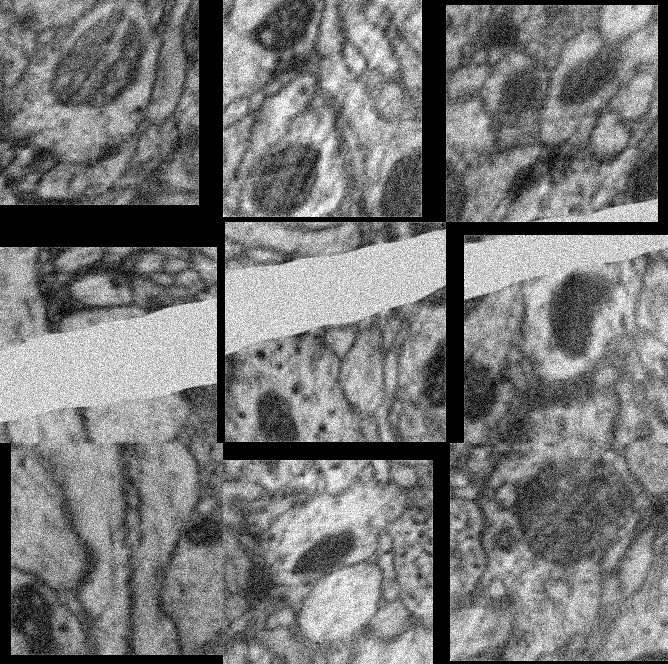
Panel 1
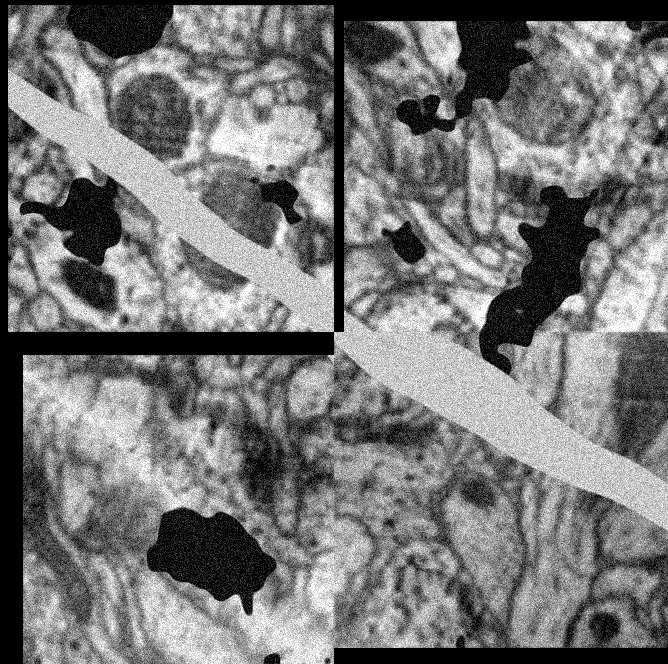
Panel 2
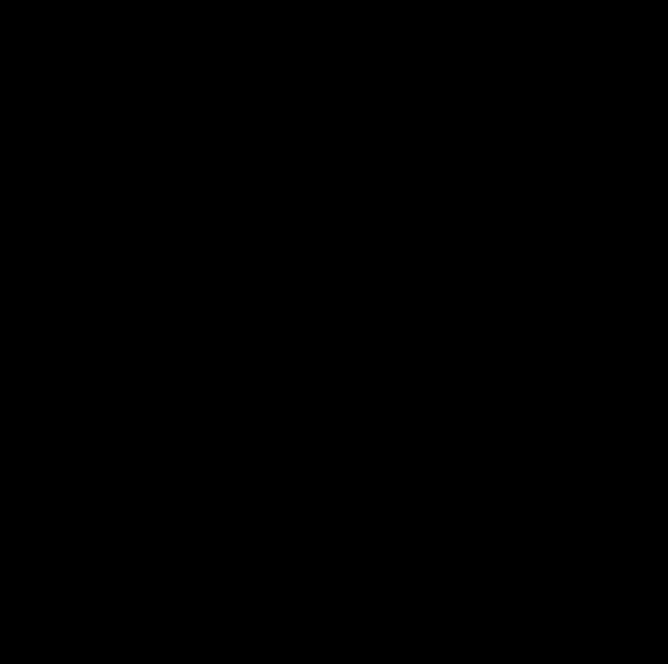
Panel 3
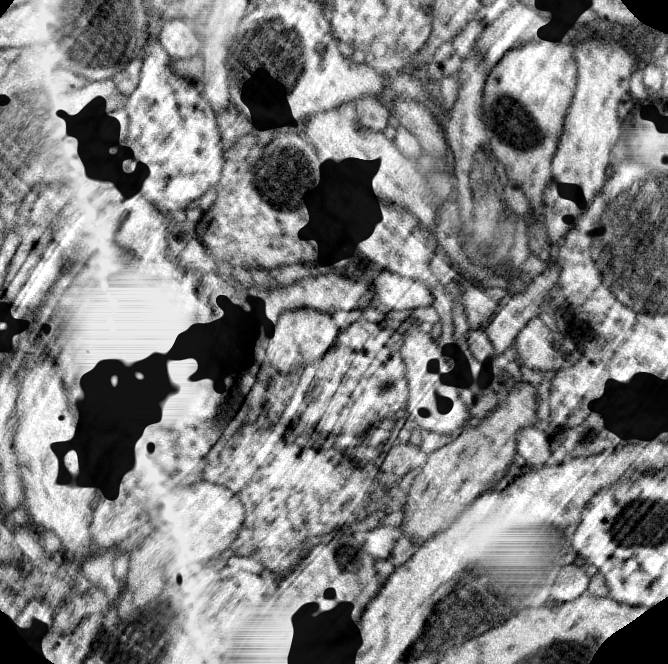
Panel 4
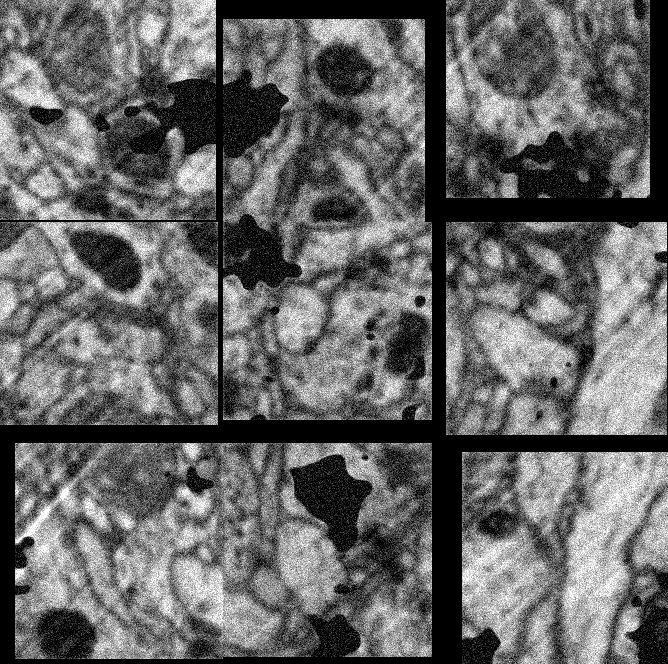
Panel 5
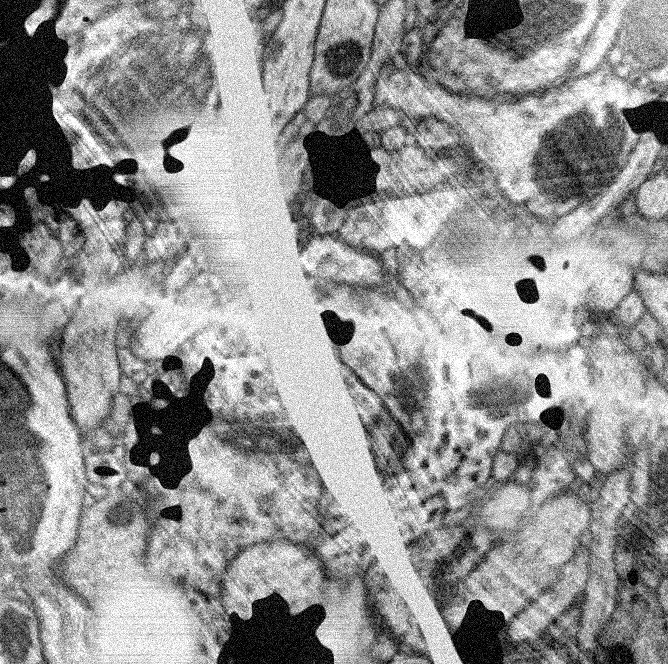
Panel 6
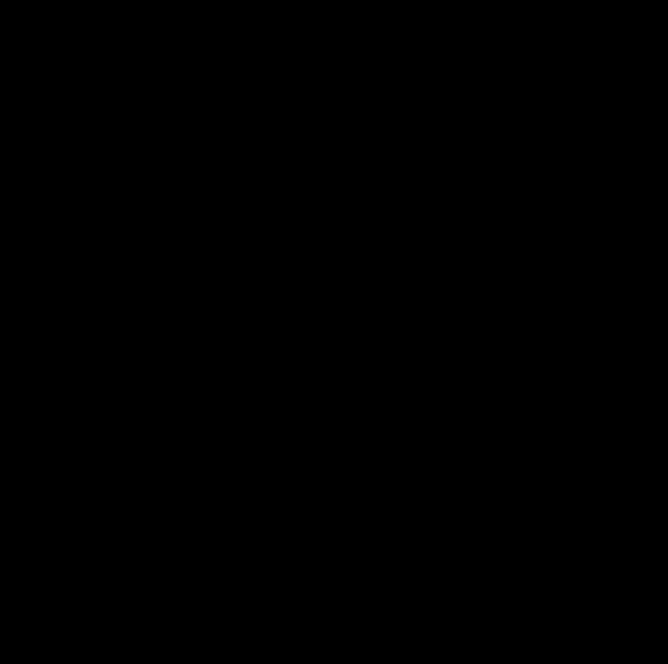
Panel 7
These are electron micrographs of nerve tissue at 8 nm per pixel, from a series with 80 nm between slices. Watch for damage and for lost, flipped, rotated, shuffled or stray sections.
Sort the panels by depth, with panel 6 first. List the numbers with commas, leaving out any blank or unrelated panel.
6, 4, 2, 5, 1

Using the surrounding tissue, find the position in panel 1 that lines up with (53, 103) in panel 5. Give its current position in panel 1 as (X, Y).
(597, 42)

